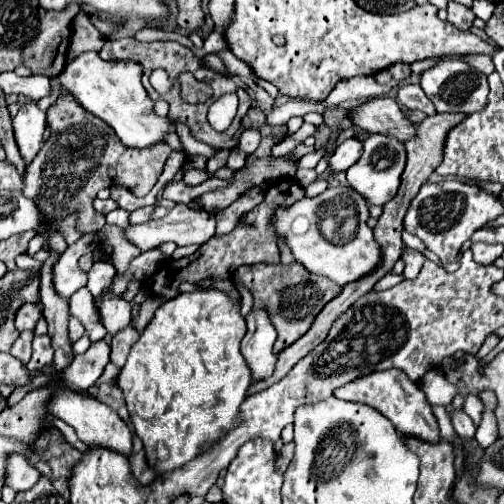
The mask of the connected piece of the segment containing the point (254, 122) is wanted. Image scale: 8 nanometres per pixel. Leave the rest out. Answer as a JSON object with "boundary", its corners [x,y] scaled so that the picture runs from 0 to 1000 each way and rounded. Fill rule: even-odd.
{"boundary":[[[500,212],[496,220],[492,220],[492,228],[480,236],[480,252],[488,252],[488,256],[512,256],[520,268],[536,268],[536,264],[567,264],[571,256],[567,252],[532,252],[532,248],[524,248],[524,236],[528,236],[528,224],[520,220],[520,216],[512,216],[512,212]]]}

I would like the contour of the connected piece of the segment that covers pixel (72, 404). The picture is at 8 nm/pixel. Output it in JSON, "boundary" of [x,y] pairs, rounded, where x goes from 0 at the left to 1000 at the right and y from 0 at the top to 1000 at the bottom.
{"boundary":[[[115,772],[107,792],[95,800],[95,812],[99,812],[99,819],[107,827],[115,827],[127,839],[135,839],[139,847],[147,847],[147,855],[151,855],[151,863],[155,863],[155,871],[163,879],[171,879],[171,883],[202,883],[210,891],[226,891],[230,899],[242,899],[242,903],[258,907],[258,899],[262,899],[258,847],[214,804],[202,804],[198,796],[187,796],[187,788],[175,788],[175,784],[155,784],[155,780],[131,776],[131,772],[127,776]]]}

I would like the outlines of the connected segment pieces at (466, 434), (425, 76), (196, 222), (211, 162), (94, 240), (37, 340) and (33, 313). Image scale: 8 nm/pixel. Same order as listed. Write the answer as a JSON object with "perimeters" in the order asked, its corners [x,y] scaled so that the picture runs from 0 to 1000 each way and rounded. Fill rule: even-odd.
{"perimeters":[[[[909,812],[909,815],[897,815],[893,827],[897,827],[901,855],[909,859],[913,871],[937,871],[937,867],[940,867],[944,847],[940,847],[940,839],[933,835],[933,827],[929,827],[921,815],[913,815],[913,812]]],[[[885,121],[841,141],[833,149],[833,173],[873,224],[921,224],[921,228],[948,224],[964,212],[972,185],[964,149],[937,141],[937,133],[925,121]]],[[[349,403],[325,435],[298,435],[298,438],[290,438],[290,442],[282,442],[282,446],[258,446],[258,442],[254,442],[254,419],[246,419],[246,415],[226,415],[222,423],[210,427],[210,442],[226,442],[226,446],[242,450],[242,454],[250,458],[250,470],[254,470],[270,490],[278,490],[282,498],[290,498],[290,494],[298,494],[298,490],[306,490],[306,486],[329,482],[329,478],[345,478],[353,490],[401,486],[401,482],[409,482],[409,478],[425,466],[425,454],[429,454],[429,435],[425,435],[425,427],[405,423],[405,419],[385,419],[385,415],[377,415],[373,407],[365,407],[365,403]]],[[[446,296],[438,304],[431,304],[427,310],[411,319],[409,337],[415,341],[427,341],[435,333],[448,327],[450,315],[456,308],[458,298]]],[[[171,462],[159,478],[139,486],[107,526],[107,573],[123,589],[143,589],[147,577],[171,569],[171,538],[155,530],[155,514],[183,502],[198,486],[190,462]]],[[[83,665],[83,669],[67,669],[67,700],[63,700],[63,712],[60,720],[52,724],[60,736],[79,736],[83,728],[99,724],[103,720],[103,708],[107,708],[107,692],[99,685],[99,669],[95,665]]],[[[52,601],[32,621],[32,649],[40,657],[67,657],[71,653],[71,641],[79,637],[79,629],[83,629],[83,613],[75,605]]]]}

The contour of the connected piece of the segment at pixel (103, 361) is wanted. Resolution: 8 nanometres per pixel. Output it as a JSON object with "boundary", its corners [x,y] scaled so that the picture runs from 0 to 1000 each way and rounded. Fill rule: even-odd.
{"boundary":[[[210,677],[183,681],[183,688],[167,704],[151,704],[147,716],[123,740],[123,756],[143,760],[159,772],[179,772],[202,744],[202,732],[218,716],[218,688]]]}

